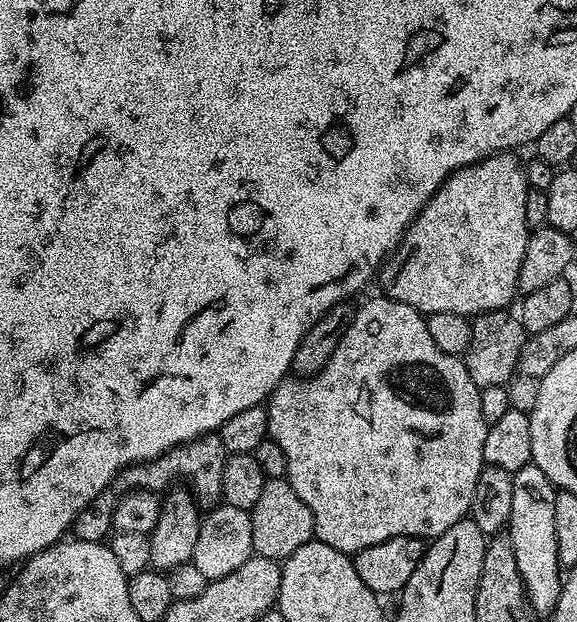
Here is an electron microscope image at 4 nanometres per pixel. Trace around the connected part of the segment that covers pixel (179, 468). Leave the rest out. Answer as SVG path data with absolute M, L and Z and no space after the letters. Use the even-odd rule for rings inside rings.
M217 433L206 434L195 442L188 442L163 454L161 458L131 466L115 476L110 487L102 493L93 506L79 517L72 534L80 542L106 542L111 537L114 524L114 509L119 499L132 490L150 490L166 492L175 484L181 484L194 495L194 501L202 508L213 508L222 502L222 485L224 484L224 464L228 455ZM183 482L183 483L180 483Z

